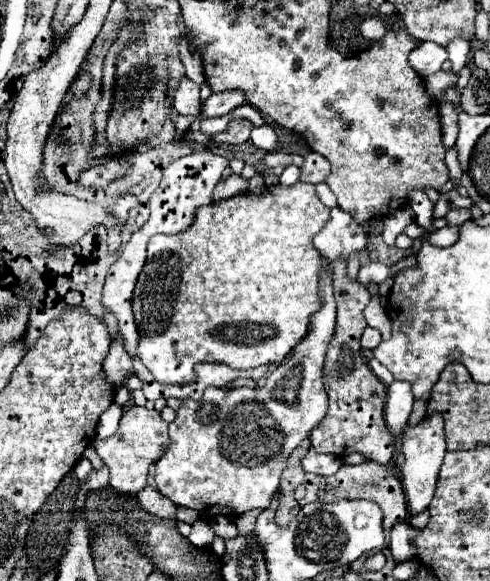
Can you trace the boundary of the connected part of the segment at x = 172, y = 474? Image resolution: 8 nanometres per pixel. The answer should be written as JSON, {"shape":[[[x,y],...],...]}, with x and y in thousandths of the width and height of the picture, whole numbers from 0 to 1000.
{"shape":[[[678,358],[673,379],[641,410],[641,423],[653,437],[669,448],[673,468],[657,475],[653,499],[657,499],[657,534],[637,544],[629,578],[600,599],[596,613],[580,620],[531,668],[420,668],[408,688],[376,688],[359,719],[343,730],[347,747],[347,771],[343,778],[318,795],[318,840],[331,854],[351,861],[359,871],[392,874],[408,885],[408,895],[429,898],[441,888],[469,888],[494,885],[506,878],[539,878],[551,871],[555,854],[567,847],[571,819],[584,806],[588,785],[596,775],[653,730],[665,713],[665,671],[657,661],[657,627],[665,609],[665,592],[682,575],[686,558],[686,520],[678,499],[678,458],[682,451],[702,441],[710,444],[718,434],[735,434],[747,423],[747,399],[743,392],[714,375],[698,358]]]}

